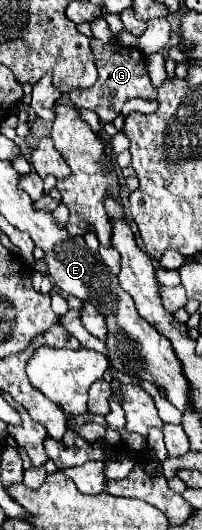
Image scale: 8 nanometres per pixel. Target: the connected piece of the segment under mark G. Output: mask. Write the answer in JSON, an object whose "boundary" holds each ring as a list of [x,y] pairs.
{"boundary":[[[92,38],[92,52],[94,52],[94,58],[96,58],[98,82],[88,90],[72,90],[70,92],[70,100],[76,108],[86,108],[86,110],[96,112],[100,122],[106,124],[106,122],[112,122],[120,114],[120,108],[126,100],[130,100],[130,98],[154,100],[156,98],[156,88],[152,86],[150,76],[146,72],[146,64],[142,60],[144,54],[138,48],[124,46],[120,42],[104,44],[96,38]]]}

